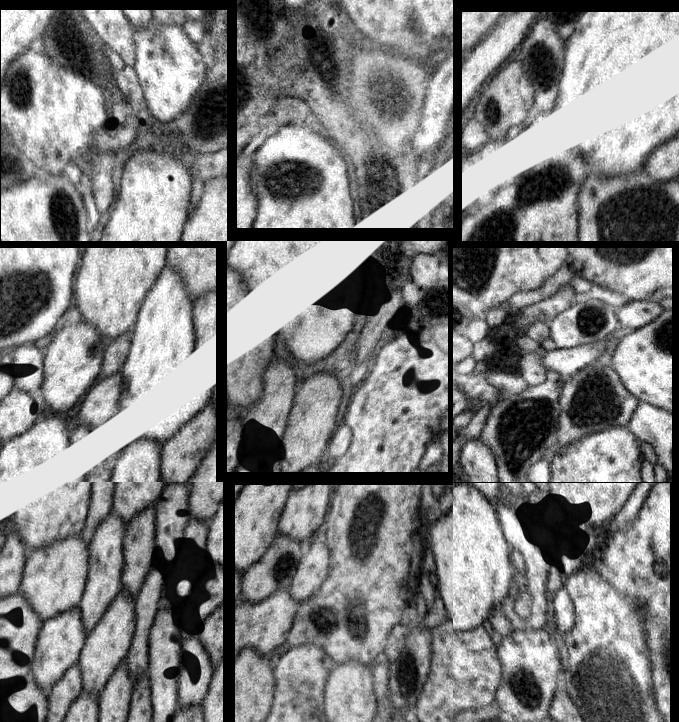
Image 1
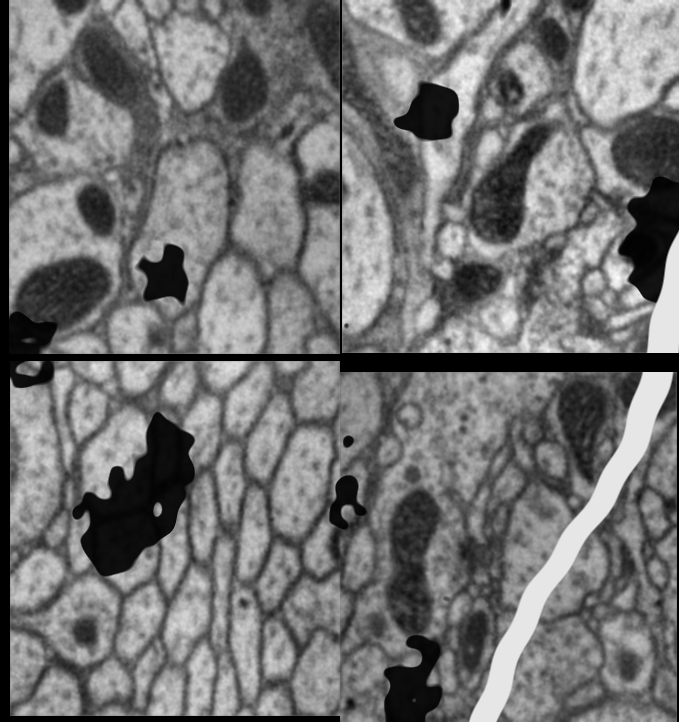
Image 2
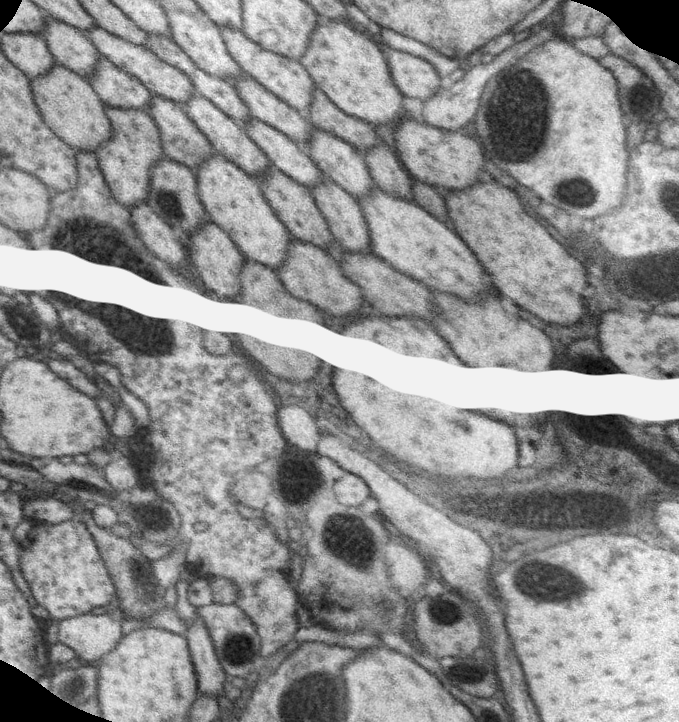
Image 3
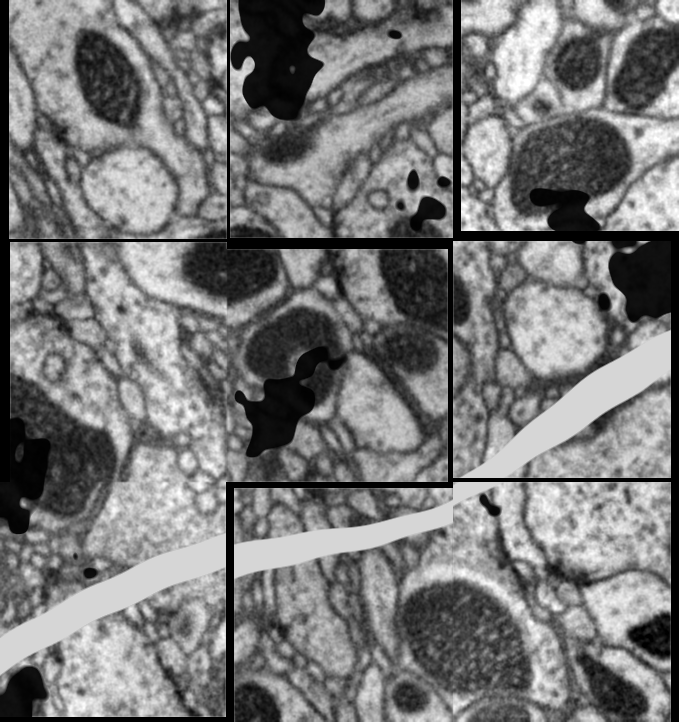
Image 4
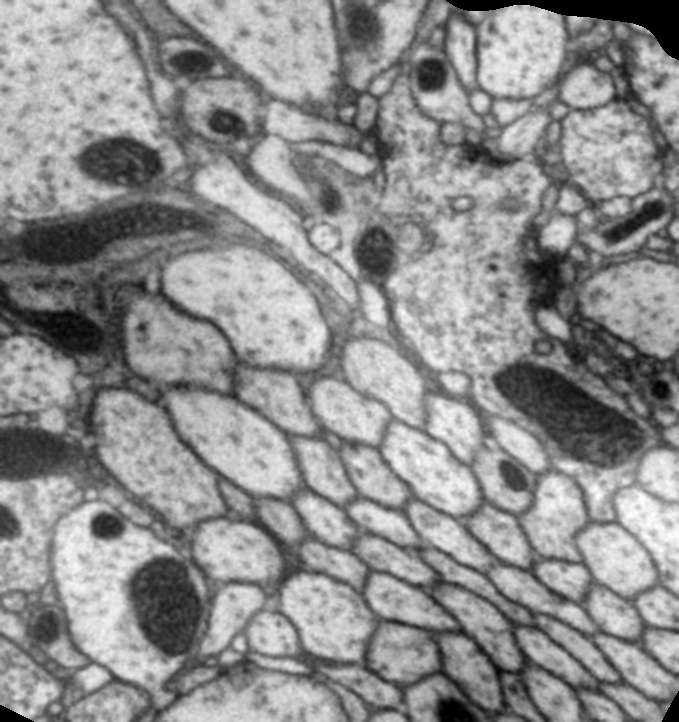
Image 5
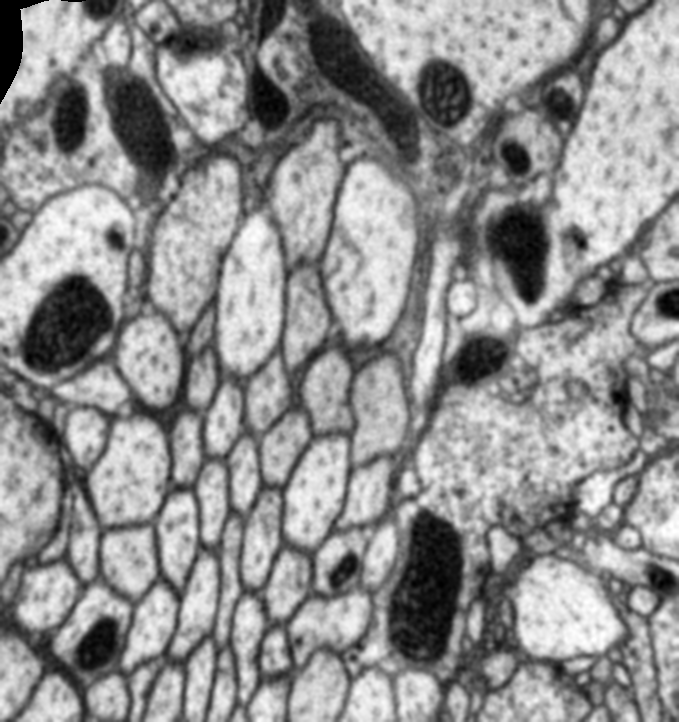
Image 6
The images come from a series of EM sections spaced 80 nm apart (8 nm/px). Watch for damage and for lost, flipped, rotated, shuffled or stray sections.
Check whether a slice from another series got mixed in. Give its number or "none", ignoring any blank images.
4

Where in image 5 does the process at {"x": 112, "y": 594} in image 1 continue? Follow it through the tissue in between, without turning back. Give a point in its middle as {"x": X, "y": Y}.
{"x": 392, "y": 597}

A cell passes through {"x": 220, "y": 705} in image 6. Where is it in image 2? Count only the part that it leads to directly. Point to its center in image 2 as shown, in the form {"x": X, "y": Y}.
{"x": 226, "y": 704}

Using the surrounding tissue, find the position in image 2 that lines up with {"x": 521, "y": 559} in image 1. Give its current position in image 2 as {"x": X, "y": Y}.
{"x": 614, "y": 547}

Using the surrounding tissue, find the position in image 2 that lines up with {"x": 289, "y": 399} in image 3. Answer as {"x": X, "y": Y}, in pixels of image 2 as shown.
{"x": 411, "y": 339}

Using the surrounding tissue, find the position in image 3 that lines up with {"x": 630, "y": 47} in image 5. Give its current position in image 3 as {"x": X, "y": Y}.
{"x": 40, "y": 674}

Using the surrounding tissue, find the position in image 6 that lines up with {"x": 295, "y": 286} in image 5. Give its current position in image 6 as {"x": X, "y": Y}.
{"x": 399, "y": 295}

